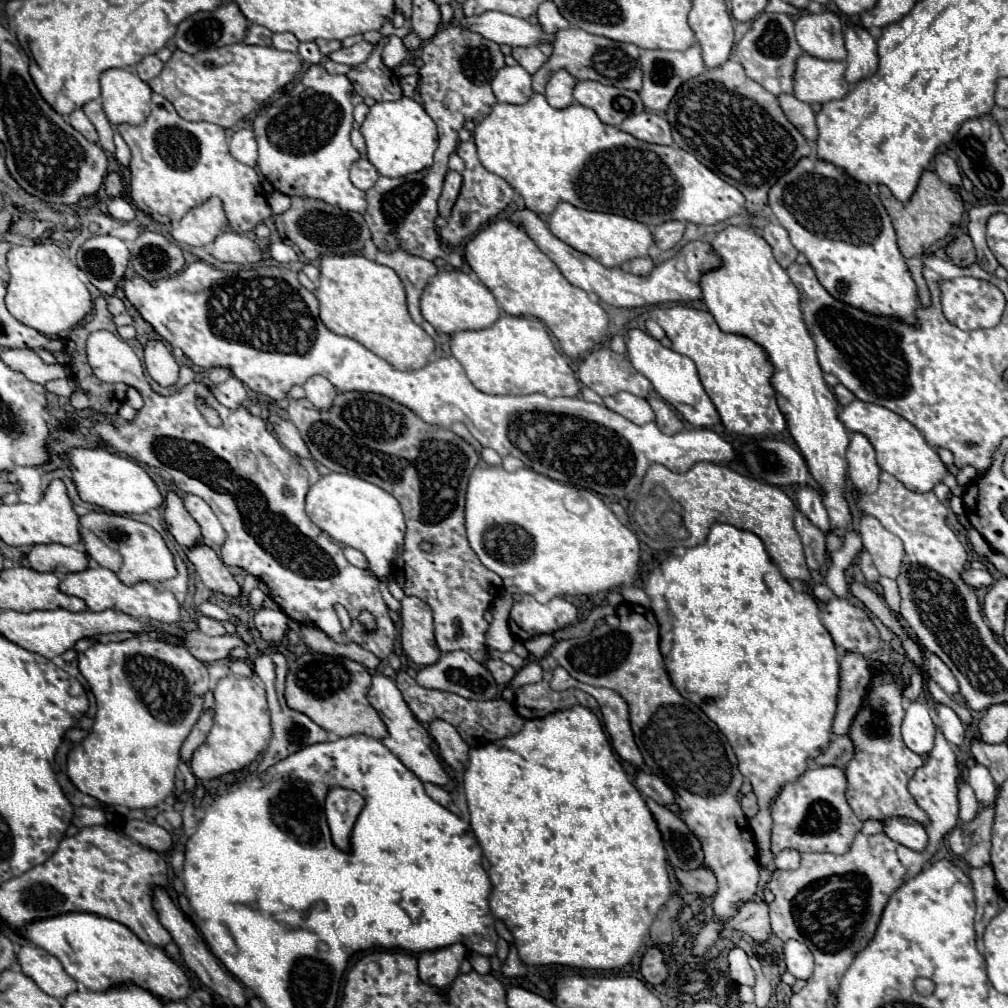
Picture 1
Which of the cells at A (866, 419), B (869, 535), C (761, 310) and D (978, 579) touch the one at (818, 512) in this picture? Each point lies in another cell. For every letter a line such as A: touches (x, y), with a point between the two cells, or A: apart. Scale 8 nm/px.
A: apart
B: apart
C: touches (826, 511)
D: apart

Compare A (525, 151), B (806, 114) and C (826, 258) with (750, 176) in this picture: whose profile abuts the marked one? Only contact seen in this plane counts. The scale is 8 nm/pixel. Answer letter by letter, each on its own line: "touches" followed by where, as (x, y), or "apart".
A: touches (714, 173)
B: touches (791, 122)
C: touches (782, 176)

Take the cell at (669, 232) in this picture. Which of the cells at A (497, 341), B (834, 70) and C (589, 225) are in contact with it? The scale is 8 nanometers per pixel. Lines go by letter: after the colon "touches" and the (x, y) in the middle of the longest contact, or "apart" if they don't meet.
A: apart
B: apart
C: touches (652, 237)

